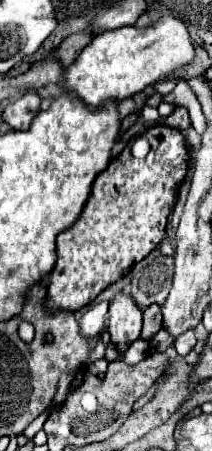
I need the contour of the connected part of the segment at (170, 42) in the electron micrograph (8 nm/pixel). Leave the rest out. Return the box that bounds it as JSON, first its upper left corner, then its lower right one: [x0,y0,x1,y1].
[62,17,194,105]

